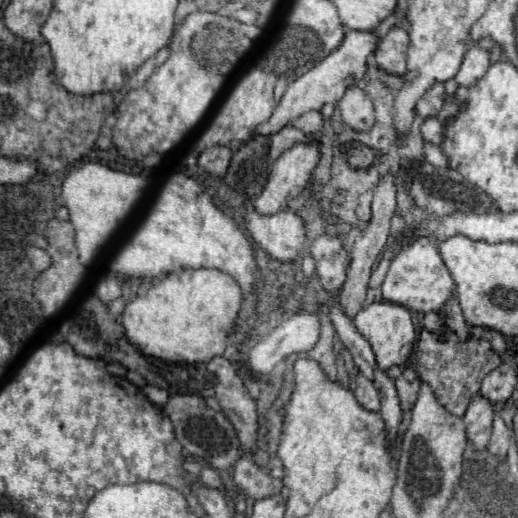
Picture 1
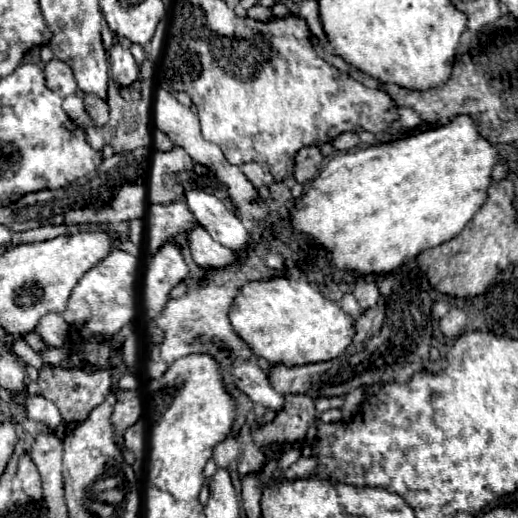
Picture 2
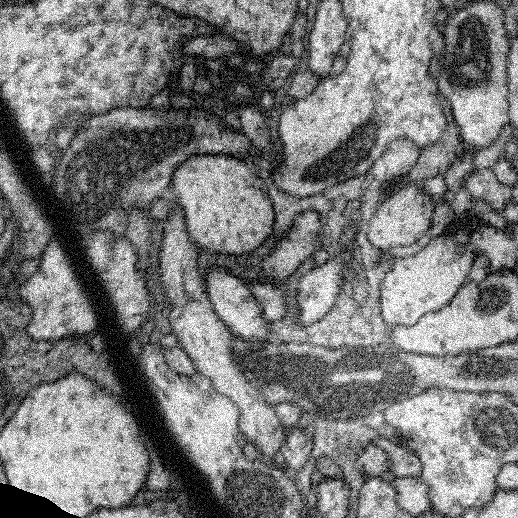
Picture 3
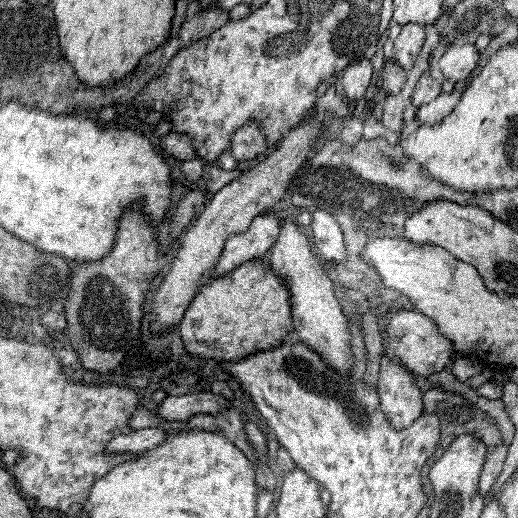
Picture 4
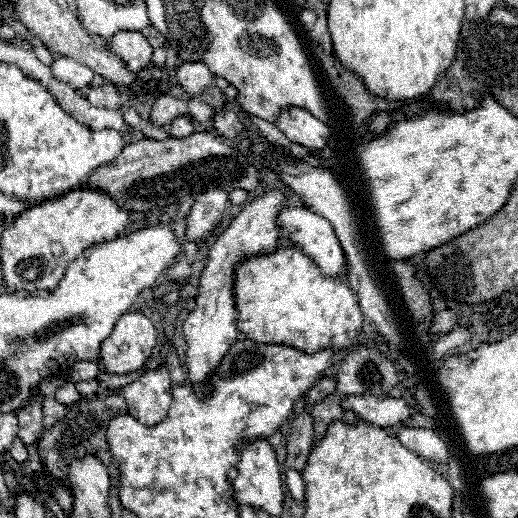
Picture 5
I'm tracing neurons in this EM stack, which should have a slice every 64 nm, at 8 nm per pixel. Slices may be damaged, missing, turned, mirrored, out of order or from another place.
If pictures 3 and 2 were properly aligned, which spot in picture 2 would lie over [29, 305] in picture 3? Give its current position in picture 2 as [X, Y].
[493, 139]

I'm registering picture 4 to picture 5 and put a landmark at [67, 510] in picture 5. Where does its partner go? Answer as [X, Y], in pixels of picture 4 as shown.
[476, 503]

